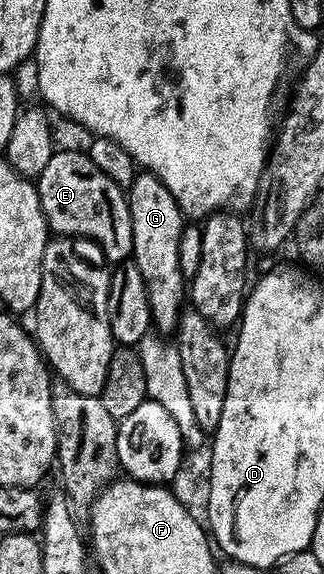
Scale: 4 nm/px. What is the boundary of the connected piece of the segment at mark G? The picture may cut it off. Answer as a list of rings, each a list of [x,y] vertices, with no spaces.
[[[148,172],[137,173],[135,180],[127,188],[127,197],[133,233],[131,260],[139,268],[143,284],[147,288],[152,325],[161,332],[176,331],[183,309],[181,301],[186,301],[187,298],[187,279],[179,268],[179,236],[183,229],[181,209],[175,196],[167,192],[167,184],[163,184],[159,176]]]

